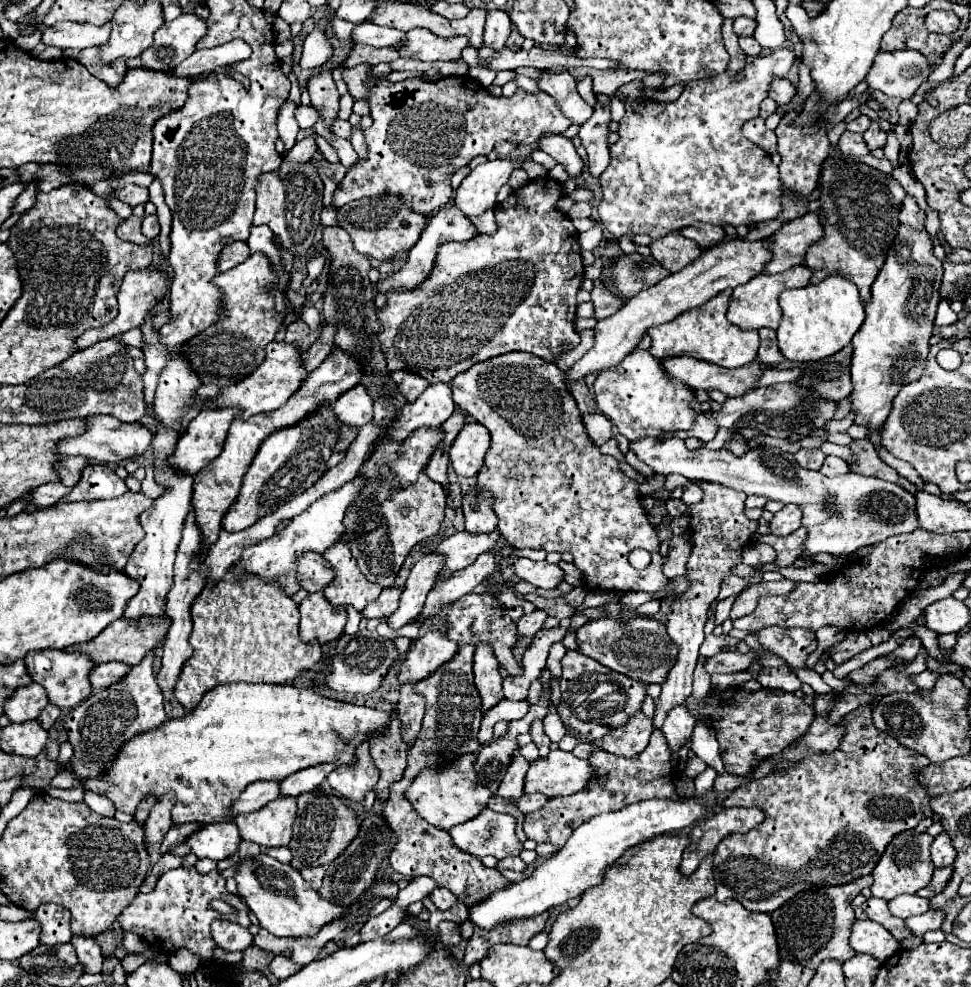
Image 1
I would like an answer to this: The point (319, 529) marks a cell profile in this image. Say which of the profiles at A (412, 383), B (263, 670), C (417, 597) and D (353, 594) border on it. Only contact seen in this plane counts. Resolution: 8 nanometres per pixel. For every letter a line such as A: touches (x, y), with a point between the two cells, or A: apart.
A: apart
B: touches (264, 578)
C: apart
D: touches (332, 545)

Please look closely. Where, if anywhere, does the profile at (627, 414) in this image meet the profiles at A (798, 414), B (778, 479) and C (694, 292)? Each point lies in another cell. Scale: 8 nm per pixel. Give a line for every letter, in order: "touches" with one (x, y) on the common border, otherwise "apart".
A: touches (684, 429)
B: touches (645, 436)
C: touches (618, 363)

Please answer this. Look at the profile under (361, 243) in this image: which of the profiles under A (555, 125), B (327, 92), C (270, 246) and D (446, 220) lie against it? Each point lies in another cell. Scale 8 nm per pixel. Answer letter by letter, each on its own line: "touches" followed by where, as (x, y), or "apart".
A: touches (390, 196)
B: apart
C: apart
D: touches (419, 236)

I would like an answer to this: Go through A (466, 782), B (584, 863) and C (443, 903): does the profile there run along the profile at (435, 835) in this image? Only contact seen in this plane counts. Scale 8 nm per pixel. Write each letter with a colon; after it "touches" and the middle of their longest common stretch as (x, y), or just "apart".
A: touches (425, 819)
B: touches (489, 894)
C: touches (449, 890)

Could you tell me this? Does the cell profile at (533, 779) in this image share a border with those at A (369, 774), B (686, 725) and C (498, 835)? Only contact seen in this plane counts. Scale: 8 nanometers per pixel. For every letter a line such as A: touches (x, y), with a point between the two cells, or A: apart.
A: apart
B: apart
C: apart

